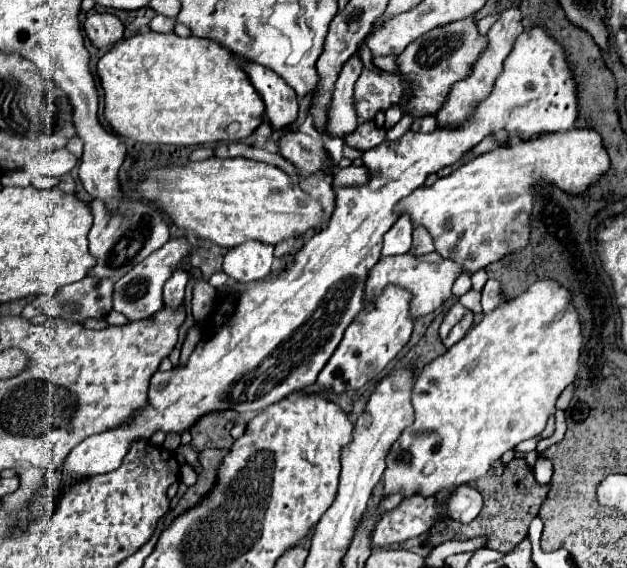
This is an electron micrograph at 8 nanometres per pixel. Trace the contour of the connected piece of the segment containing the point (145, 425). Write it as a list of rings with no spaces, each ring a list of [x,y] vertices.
[[[541,27],[521,33],[493,93],[479,103],[479,109],[467,123],[457,129],[437,129],[429,135],[407,131],[397,141],[383,141],[379,147],[365,151],[361,159],[373,177],[361,187],[335,187],[337,207],[329,227],[315,233],[295,253],[293,265],[279,277],[247,287],[237,303],[233,321],[209,341],[197,343],[185,367],[175,367],[167,373],[155,371],[149,385],[149,405],[129,425],[81,441],[69,453],[61,473],[51,475],[43,491],[33,497],[31,507],[19,513],[19,521],[51,513],[65,483],[119,467],[129,443],[137,437],[149,439],[157,429],[181,433],[201,415],[217,409],[235,409],[239,413],[263,411],[287,395],[313,385],[341,343],[345,329],[363,309],[361,299],[367,273],[381,257],[383,235],[397,221],[393,213],[395,203],[407,197],[413,187],[421,187],[429,173],[437,173],[445,165],[453,167],[465,151],[489,133],[497,135],[501,145],[509,145],[511,137],[525,141],[537,133],[569,131],[575,119],[577,89],[563,49]]]

